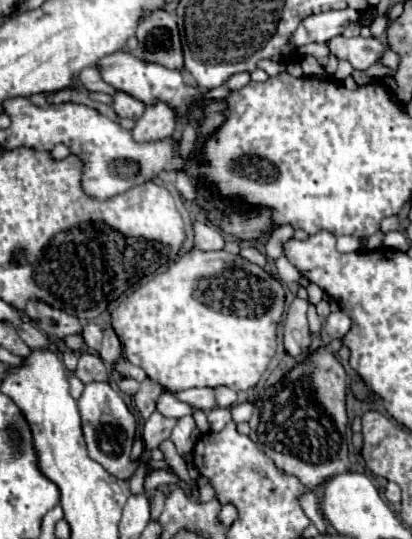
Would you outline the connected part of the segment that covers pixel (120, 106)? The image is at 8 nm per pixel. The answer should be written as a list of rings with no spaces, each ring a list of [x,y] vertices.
[[[116,92],[114,94],[114,110],[116,110],[116,114],[120,118],[134,118],[134,120],[138,120],[142,116],[144,108],[146,108],[144,102],[140,102],[138,98],[134,98],[134,96],[126,94],[126,92]]]

